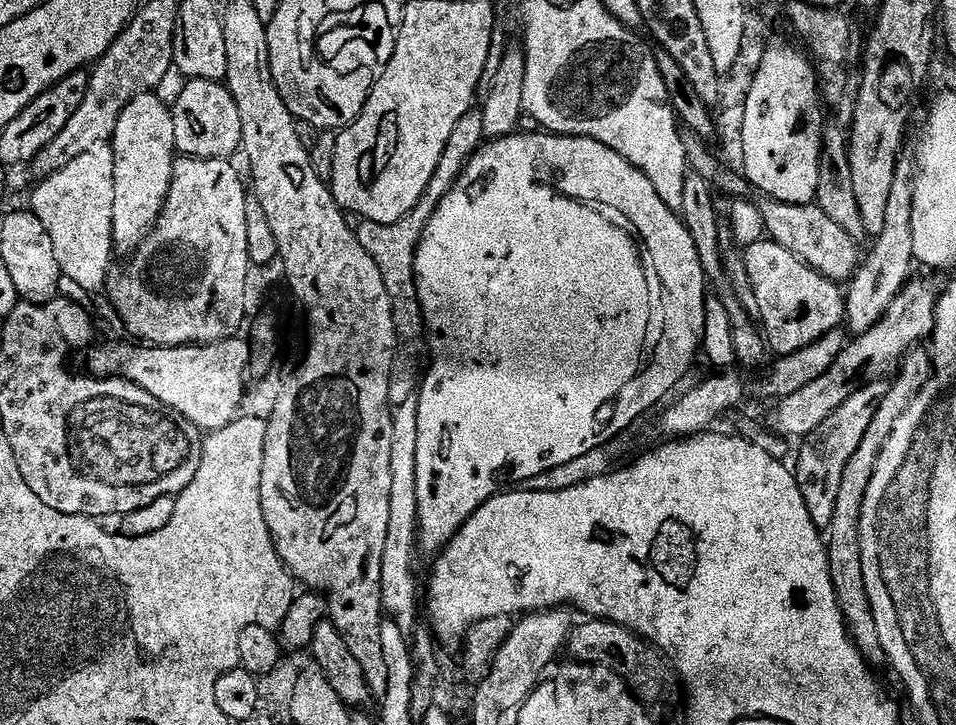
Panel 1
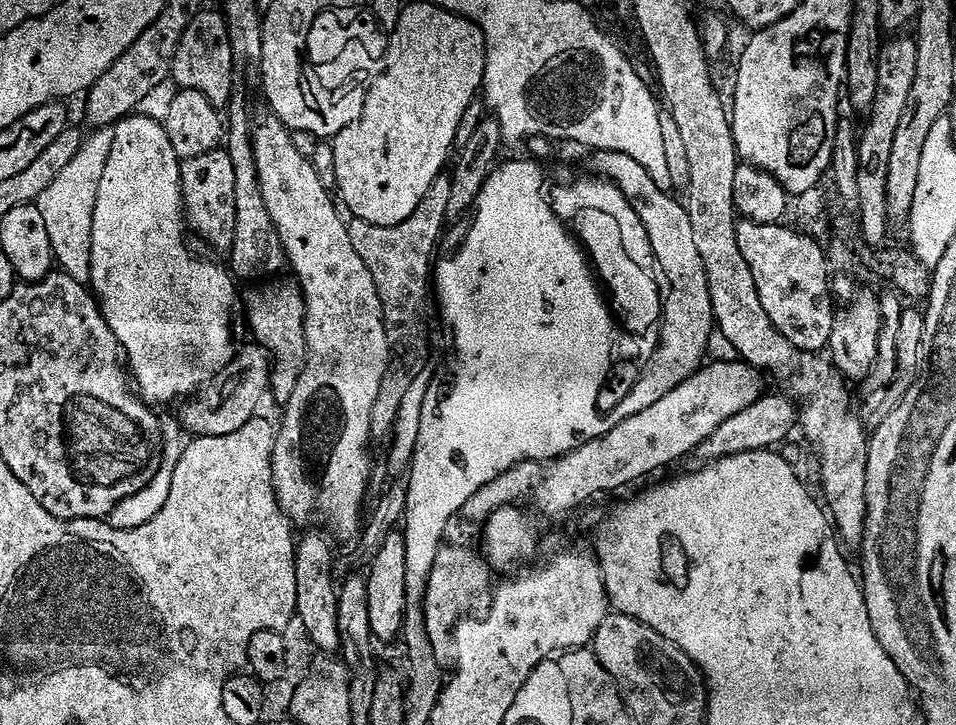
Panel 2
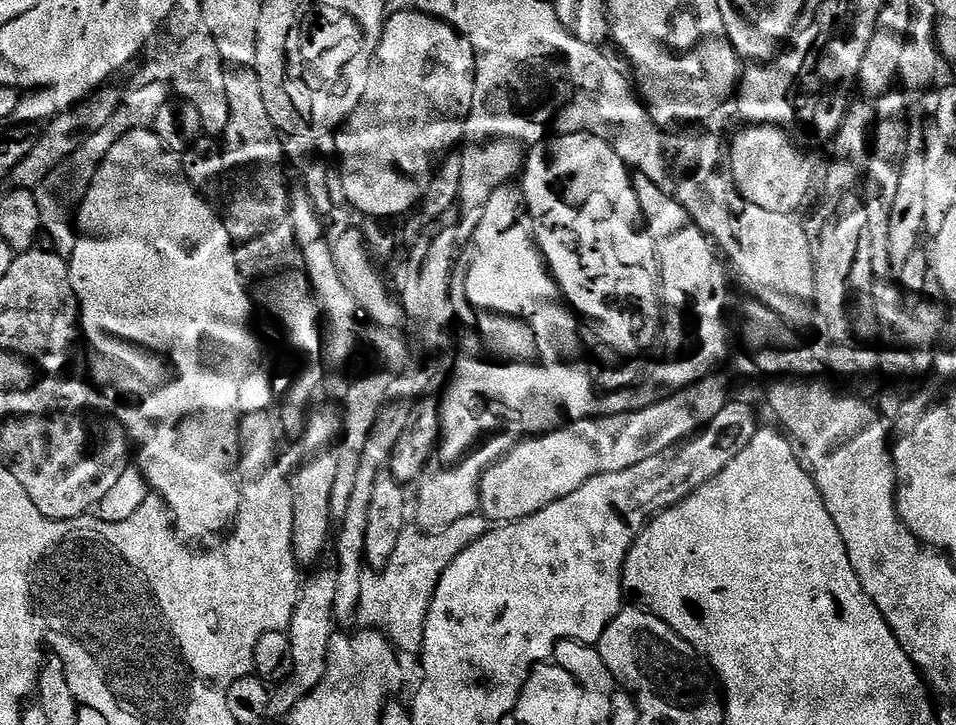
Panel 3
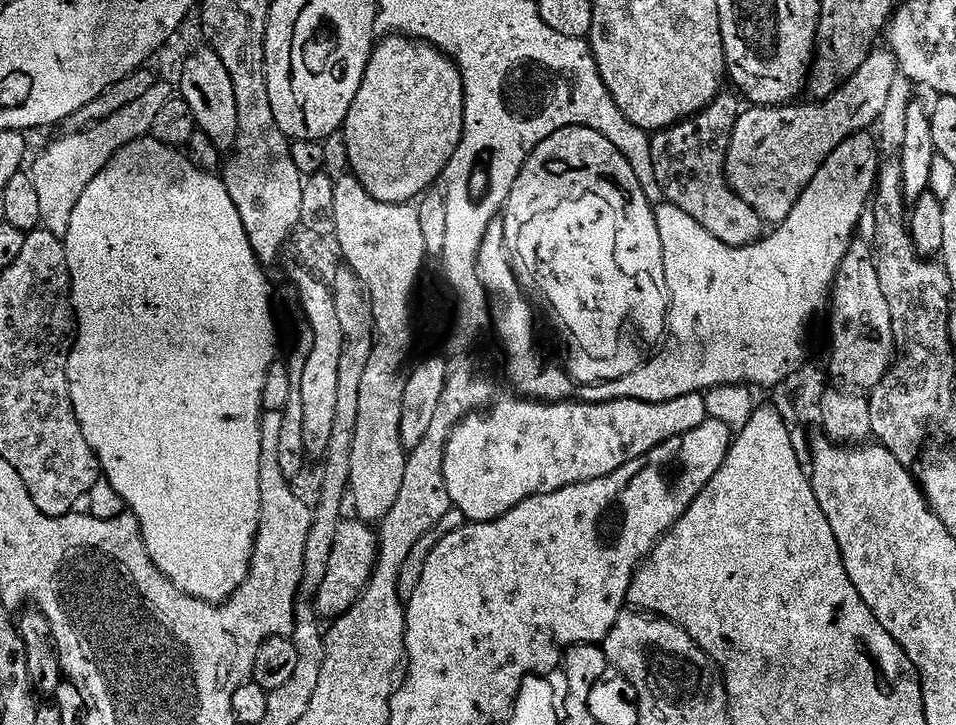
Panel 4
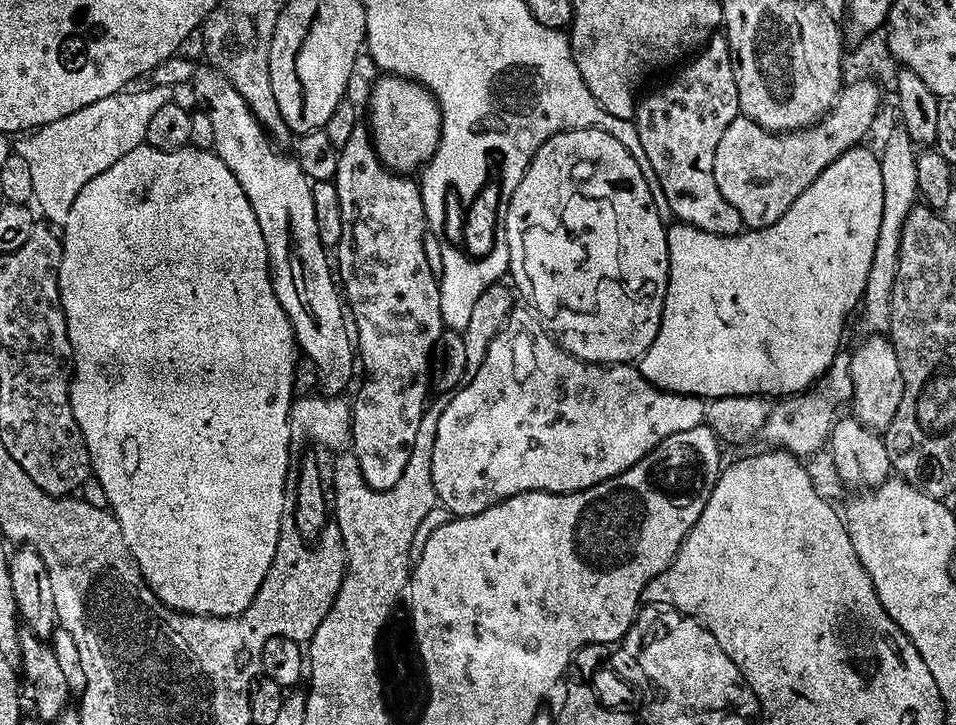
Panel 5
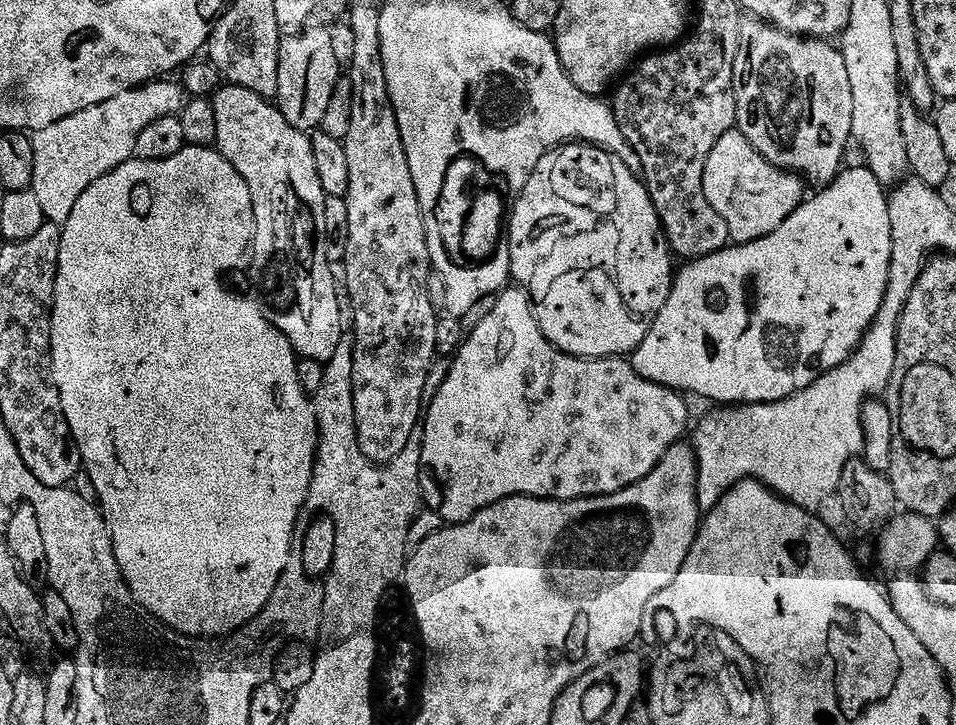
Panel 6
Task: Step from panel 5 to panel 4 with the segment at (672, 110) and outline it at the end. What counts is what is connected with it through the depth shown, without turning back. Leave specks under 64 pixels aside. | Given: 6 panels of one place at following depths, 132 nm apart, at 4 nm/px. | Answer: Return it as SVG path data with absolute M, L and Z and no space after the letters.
M728 90L721 91L697 116L655 133L652 136L652 157L661 197L667 203L678 206L678 210L686 210L686 214L690 214L698 226L710 230L718 242L741 248L761 240L766 224L753 208L738 198L724 175L730 138L742 111L741 101L733 96Z

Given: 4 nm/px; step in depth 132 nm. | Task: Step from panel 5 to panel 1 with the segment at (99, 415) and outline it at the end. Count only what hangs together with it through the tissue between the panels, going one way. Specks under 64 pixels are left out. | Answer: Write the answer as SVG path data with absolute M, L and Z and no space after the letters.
M155 91L136 96L122 110L110 143L116 155L112 242L117 253L131 254L156 227L172 185L172 167L178 153L171 107L162 103Z

